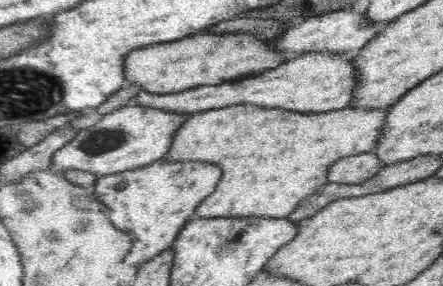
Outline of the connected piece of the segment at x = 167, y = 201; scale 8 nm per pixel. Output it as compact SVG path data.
M160 159L143 167L100 176L93 186L93 194L100 204L104 202L112 210L110 220L116 228L136 234L134 248L128 254L128 264L136 266L172 247L180 228L184 228L198 204L214 192L220 178L222 170L214 164Z

